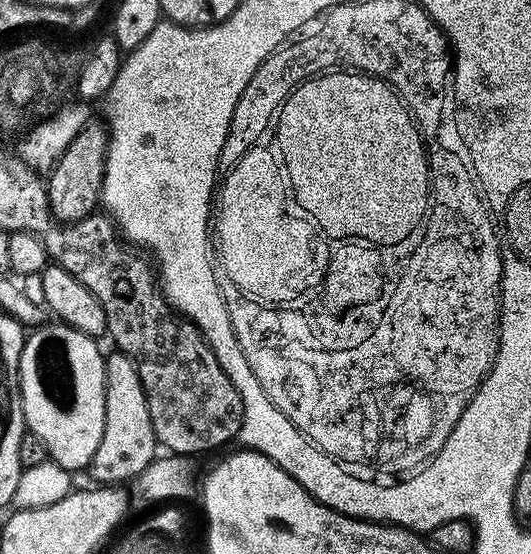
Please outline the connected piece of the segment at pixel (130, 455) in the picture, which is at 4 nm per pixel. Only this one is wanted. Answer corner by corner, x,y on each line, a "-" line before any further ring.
116,349
105,355
105,425
103,427
103,441
95,451
91,464
91,472
98,484
121,485
124,479
132,480
147,469
159,451
159,444
155,437
155,429
151,425
151,409
147,409
147,393
139,375
137,363

